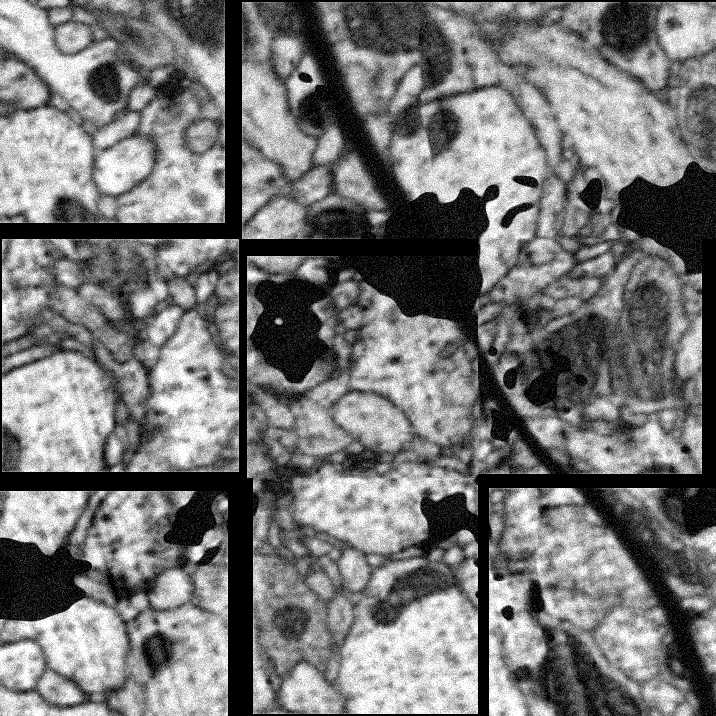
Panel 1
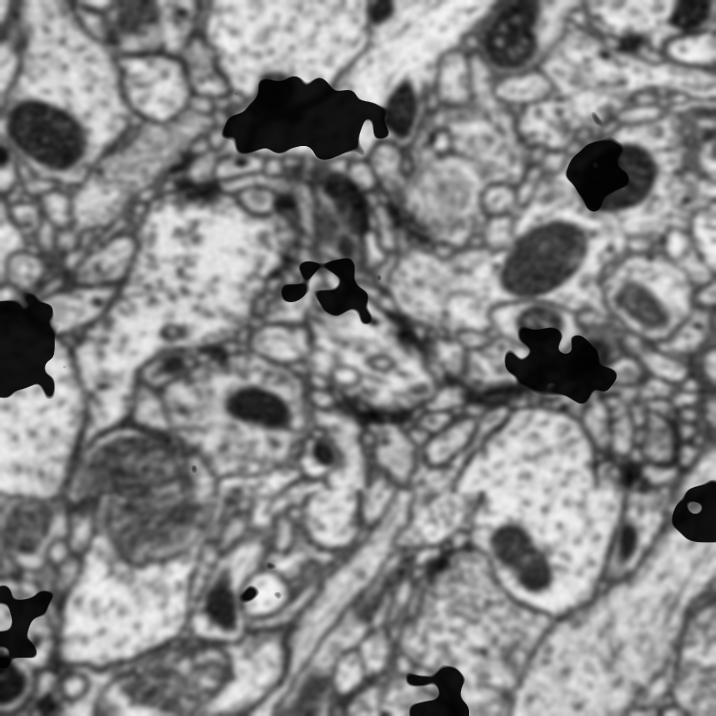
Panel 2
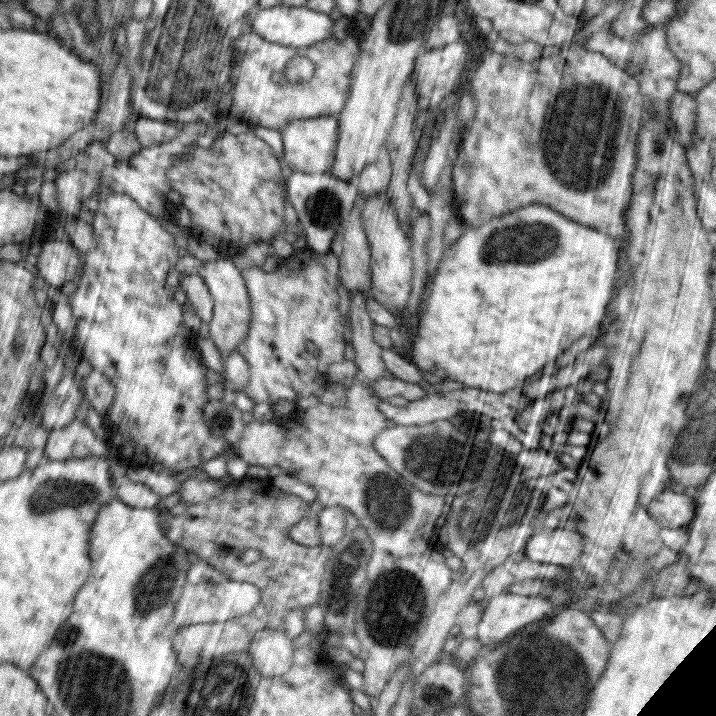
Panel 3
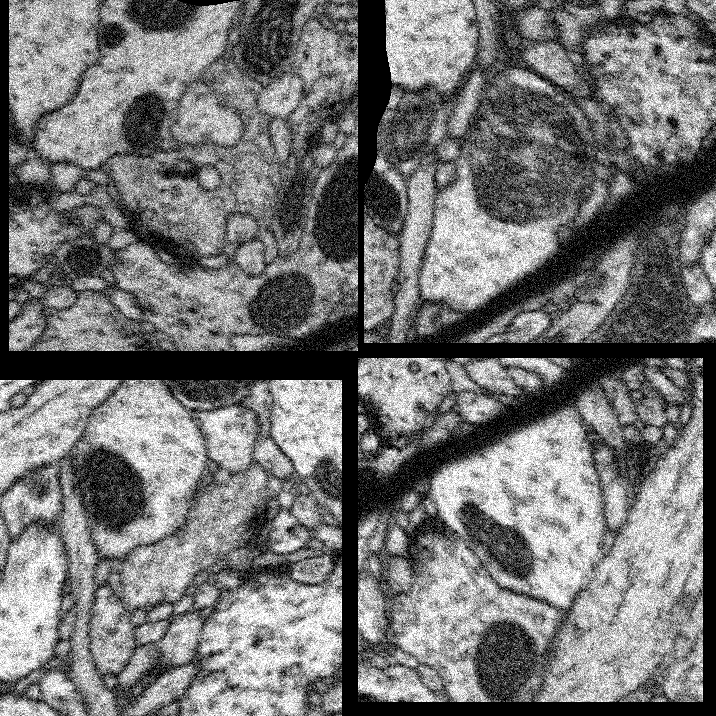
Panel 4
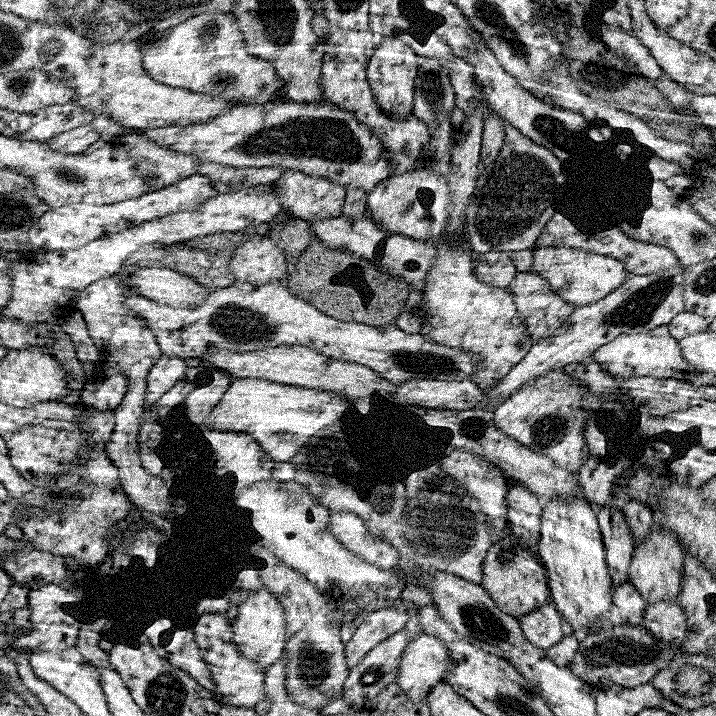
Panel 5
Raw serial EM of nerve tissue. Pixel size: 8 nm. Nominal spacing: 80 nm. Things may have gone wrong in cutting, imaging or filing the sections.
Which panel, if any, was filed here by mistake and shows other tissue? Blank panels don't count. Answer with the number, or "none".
5

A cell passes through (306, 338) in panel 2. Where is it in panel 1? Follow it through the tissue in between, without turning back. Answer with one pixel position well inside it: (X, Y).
(377, 423)

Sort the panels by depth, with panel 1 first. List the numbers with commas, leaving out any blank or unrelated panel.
1, 3, 4, 2

